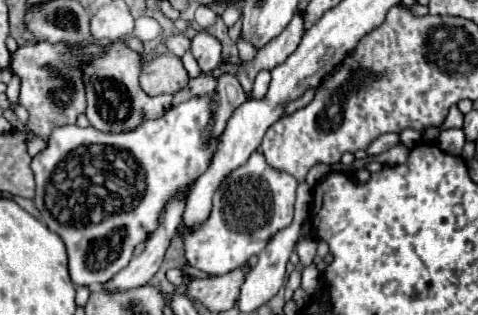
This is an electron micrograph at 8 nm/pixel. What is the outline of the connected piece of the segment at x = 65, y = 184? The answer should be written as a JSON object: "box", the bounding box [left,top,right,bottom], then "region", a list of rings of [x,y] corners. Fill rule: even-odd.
{"box":[32,95,216,287],"region":[[[206,95],[206,97],[194,97],[190,101],[184,101],[178,107],[168,109],[160,119],[144,121],[132,133],[100,133],[94,127],[82,129],[78,125],[66,125],[66,127],[60,127],[60,129],[52,131],[52,135],[48,137],[48,147],[40,155],[36,155],[32,159],[32,171],[34,171],[34,177],[36,177],[34,205],[40,211],[44,223],[48,225],[48,229],[54,231],[54,233],[58,233],[62,237],[62,241],[66,243],[66,249],[68,249],[68,269],[70,269],[70,279],[72,279],[74,285],[78,285],[78,287],[96,287],[96,285],[108,283],[120,269],[124,269],[130,263],[134,247],[138,243],[146,241],[146,237],[154,231],[154,227],[158,227],[158,213],[166,205],[166,201],[172,199],[172,197],[176,197],[178,191],[182,191],[184,187],[192,185],[206,171],[206,167],[210,165],[210,159],[212,159],[214,151],[216,151],[216,141],[214,139],[212,141],[204,141],[204,129],[206,129],[208,119],[210,119],[210,95]],[[94,215],[106,215],[106,217],[98,223],[98,219],[94,219]]]}

